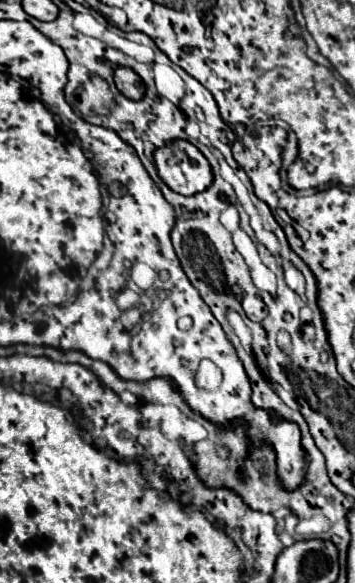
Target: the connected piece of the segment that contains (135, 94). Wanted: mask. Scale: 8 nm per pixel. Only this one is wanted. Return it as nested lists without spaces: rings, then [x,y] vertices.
[[[119,65],[115,69],[115,85],[129,99],[141,99],[145,93],[145,85],[143,85],[141,77],[133,69],[123,67],[123,65]]]

